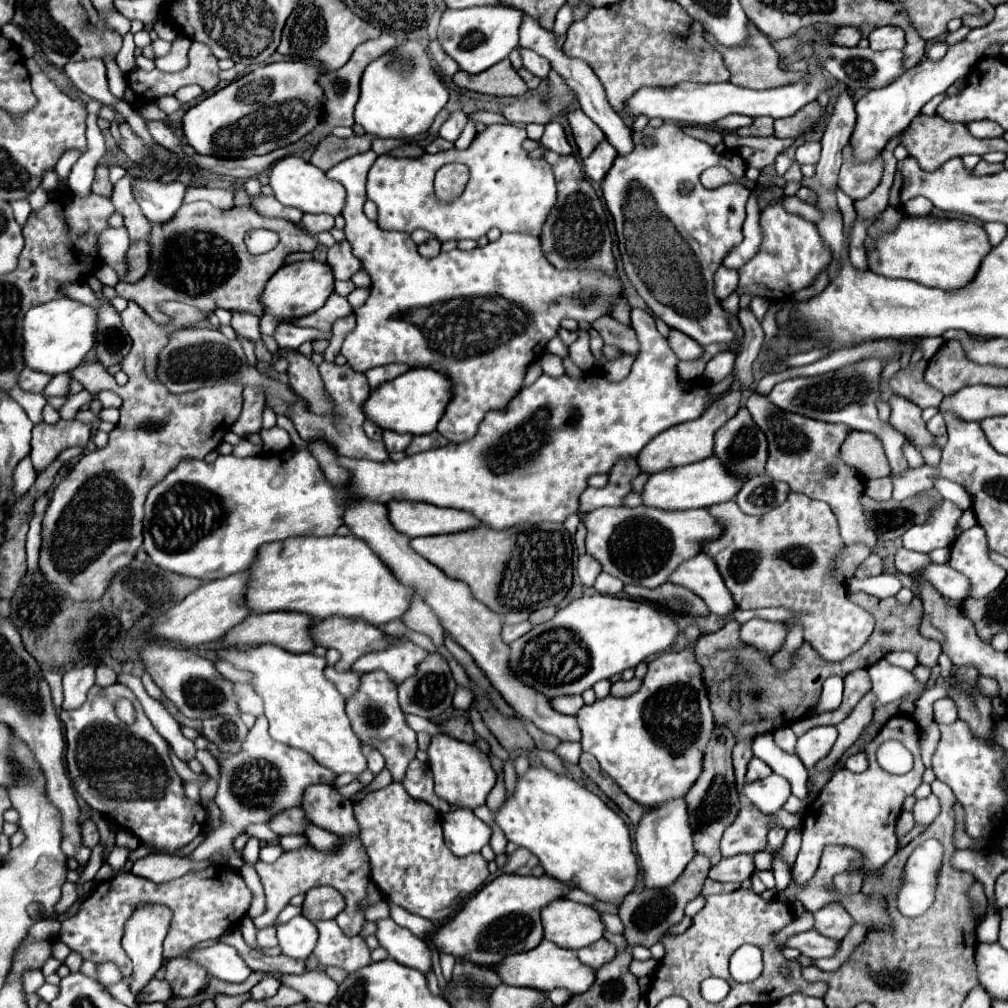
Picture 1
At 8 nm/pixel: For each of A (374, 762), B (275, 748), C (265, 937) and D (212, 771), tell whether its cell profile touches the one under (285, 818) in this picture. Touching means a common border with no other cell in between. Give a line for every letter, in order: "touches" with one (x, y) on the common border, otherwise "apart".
A: apart
B: touches (281, 811)
C: apart
D: apart

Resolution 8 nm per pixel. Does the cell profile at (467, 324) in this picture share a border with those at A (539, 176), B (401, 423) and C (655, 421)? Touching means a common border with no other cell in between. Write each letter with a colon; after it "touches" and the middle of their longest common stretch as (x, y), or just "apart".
A: touches (391, 230)
B: touches (449, 383)
C: touches (484, 417)

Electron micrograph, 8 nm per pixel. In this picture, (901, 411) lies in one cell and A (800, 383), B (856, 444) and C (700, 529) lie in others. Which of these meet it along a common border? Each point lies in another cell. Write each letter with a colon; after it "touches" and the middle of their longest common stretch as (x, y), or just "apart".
A: touches (898, 430)
B: apart
C: apart

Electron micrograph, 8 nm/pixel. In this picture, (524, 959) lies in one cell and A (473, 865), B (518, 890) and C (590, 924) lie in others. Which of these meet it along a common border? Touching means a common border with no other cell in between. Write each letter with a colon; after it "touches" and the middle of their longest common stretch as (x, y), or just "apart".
A: apart
B: touches (518, 952)
C: touches (558, 945)

